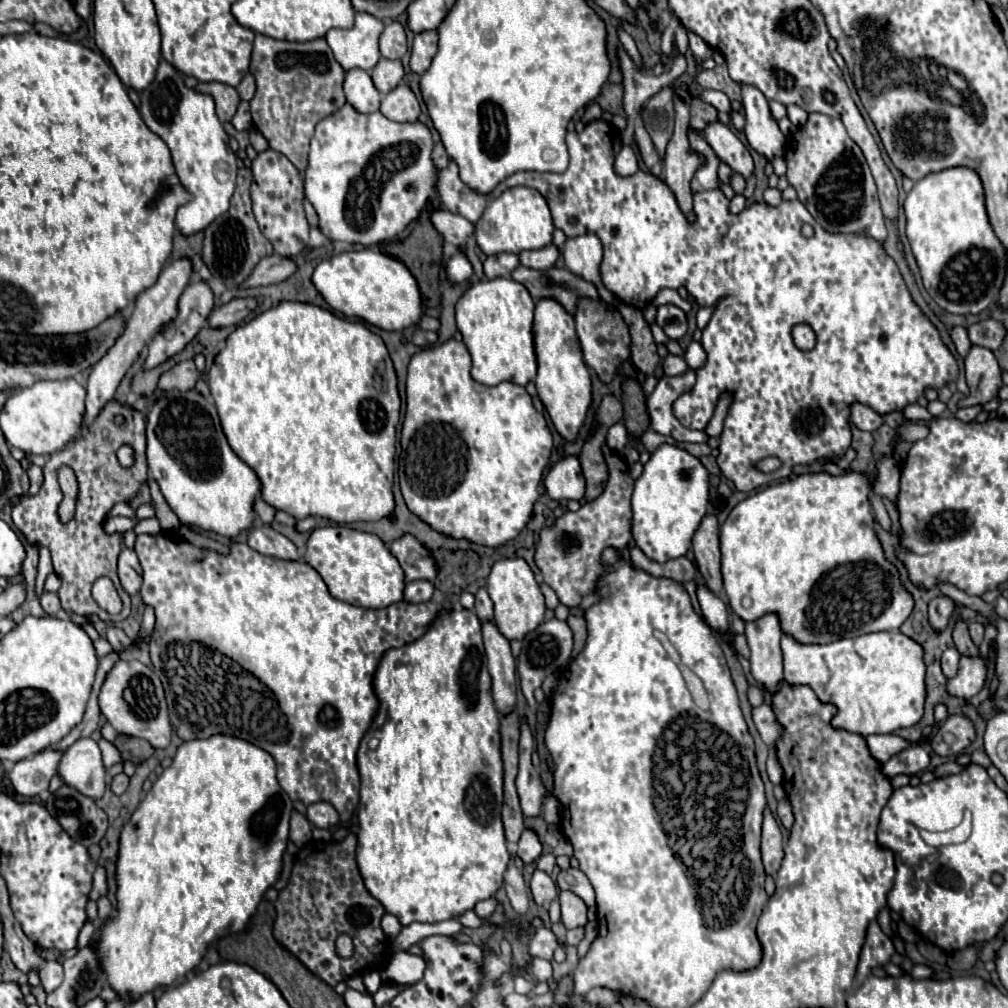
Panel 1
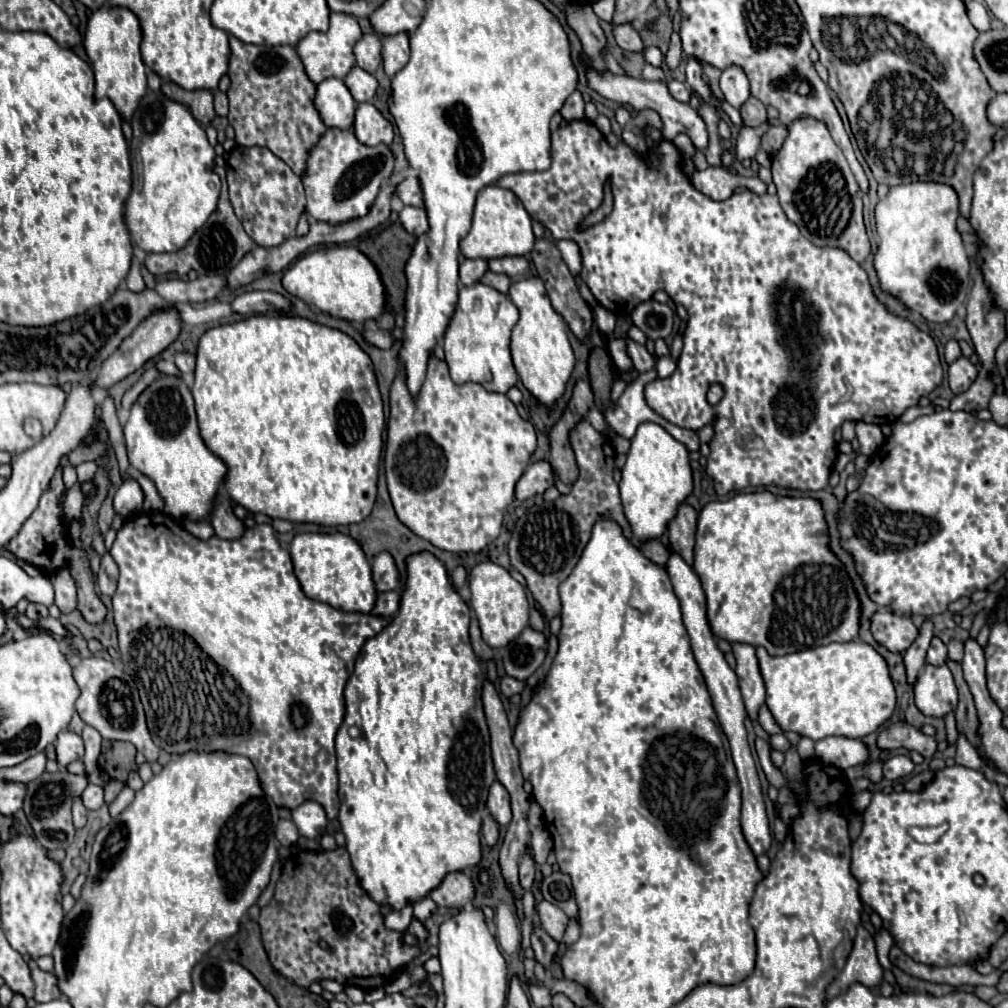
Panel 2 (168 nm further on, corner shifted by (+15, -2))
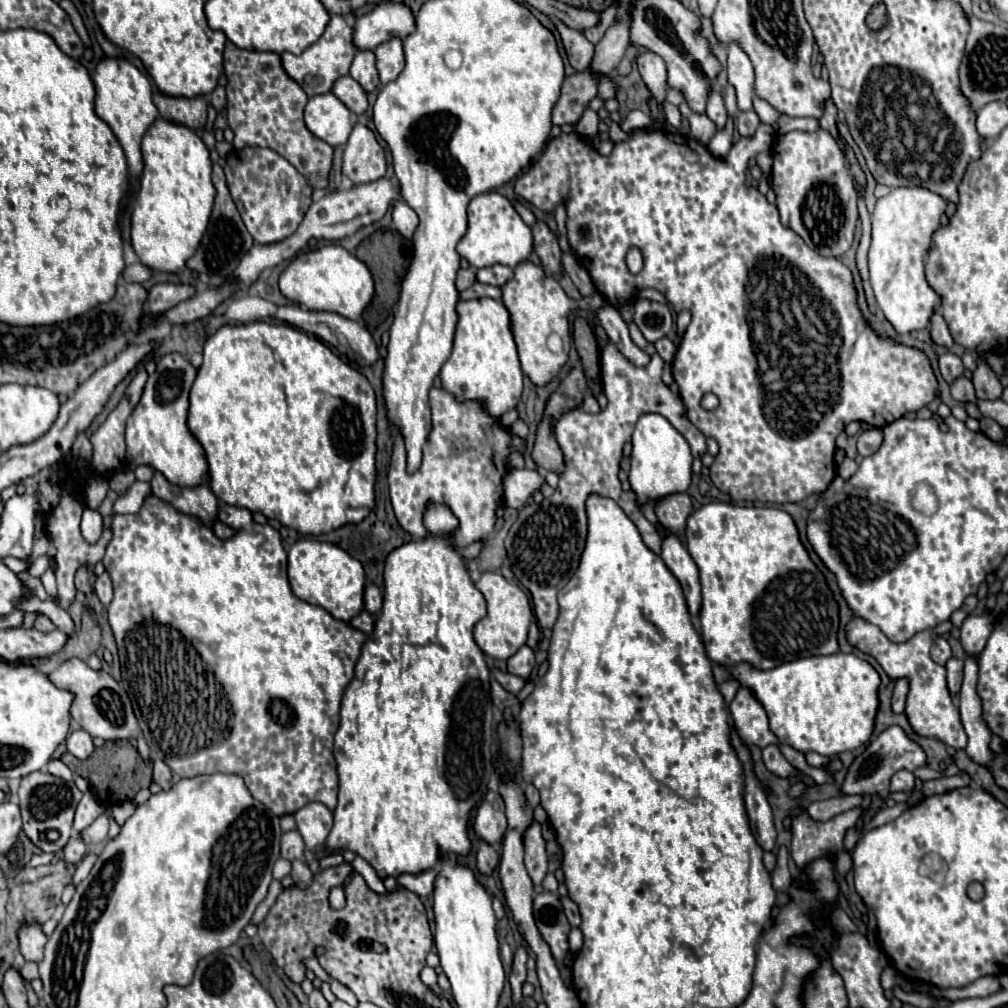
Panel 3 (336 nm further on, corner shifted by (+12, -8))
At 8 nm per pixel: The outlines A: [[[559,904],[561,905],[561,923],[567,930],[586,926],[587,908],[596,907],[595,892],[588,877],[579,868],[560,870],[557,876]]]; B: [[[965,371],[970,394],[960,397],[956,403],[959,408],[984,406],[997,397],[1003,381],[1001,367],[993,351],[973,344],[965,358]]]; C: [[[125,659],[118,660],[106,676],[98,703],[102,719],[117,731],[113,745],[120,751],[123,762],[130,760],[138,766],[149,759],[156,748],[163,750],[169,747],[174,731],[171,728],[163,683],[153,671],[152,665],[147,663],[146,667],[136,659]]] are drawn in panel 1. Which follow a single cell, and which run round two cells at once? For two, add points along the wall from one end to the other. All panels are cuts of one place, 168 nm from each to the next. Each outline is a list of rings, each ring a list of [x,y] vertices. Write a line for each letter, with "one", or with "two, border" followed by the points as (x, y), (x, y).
A: two, border (559, 890), (571, 890), (587, 907)
B: one
C: two, border (117, 734), (123, 733), (145, 738), (155, 748)

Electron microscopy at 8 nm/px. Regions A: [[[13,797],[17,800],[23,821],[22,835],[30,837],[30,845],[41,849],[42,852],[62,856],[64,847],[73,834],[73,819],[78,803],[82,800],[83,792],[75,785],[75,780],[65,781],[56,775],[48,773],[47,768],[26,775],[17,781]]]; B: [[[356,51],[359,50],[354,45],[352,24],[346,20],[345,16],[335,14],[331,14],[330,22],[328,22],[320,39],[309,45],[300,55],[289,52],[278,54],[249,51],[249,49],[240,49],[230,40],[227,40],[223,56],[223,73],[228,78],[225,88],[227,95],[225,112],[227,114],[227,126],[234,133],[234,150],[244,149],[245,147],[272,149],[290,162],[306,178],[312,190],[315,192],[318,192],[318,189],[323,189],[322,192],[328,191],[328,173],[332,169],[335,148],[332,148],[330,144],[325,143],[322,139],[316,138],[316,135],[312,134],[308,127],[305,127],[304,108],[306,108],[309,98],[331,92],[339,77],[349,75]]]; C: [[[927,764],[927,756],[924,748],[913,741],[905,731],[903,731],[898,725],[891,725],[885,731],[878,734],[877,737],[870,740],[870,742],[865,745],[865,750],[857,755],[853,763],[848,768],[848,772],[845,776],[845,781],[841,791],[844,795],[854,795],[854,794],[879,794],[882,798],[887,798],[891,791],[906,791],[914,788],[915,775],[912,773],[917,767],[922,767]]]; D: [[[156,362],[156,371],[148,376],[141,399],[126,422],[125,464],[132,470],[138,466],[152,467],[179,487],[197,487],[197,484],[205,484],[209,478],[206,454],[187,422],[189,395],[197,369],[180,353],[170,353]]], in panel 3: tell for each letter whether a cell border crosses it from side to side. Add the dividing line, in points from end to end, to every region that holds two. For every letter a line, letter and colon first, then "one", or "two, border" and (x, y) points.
A: one
B: two, border (280, 54), (281, 64), (285, 72), (304, 91), (308, 98)
C: two, border (911, 772), (906, 768), (900, 768), (888, 781), (889, 792)
D: one

